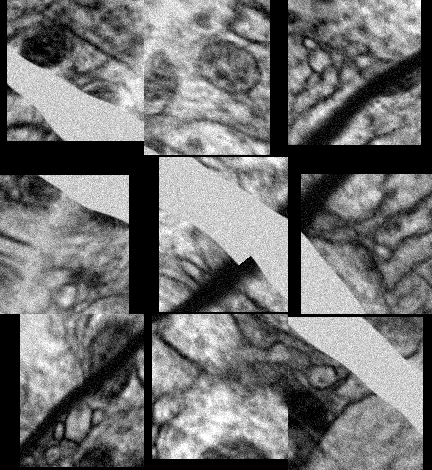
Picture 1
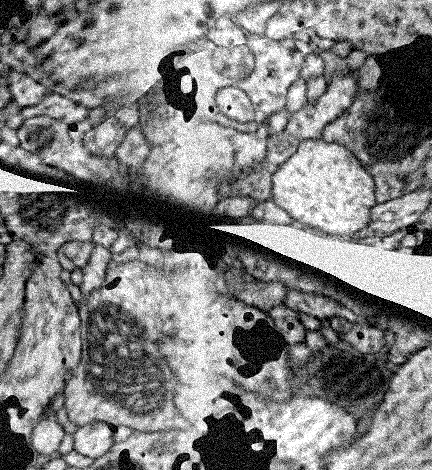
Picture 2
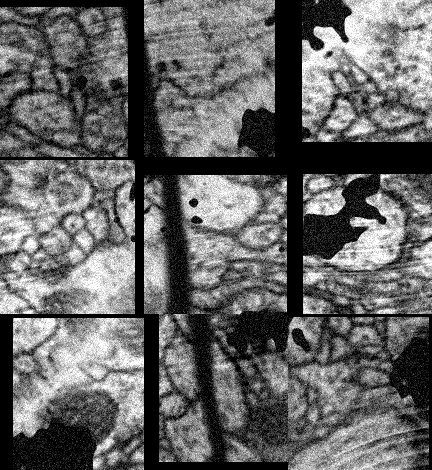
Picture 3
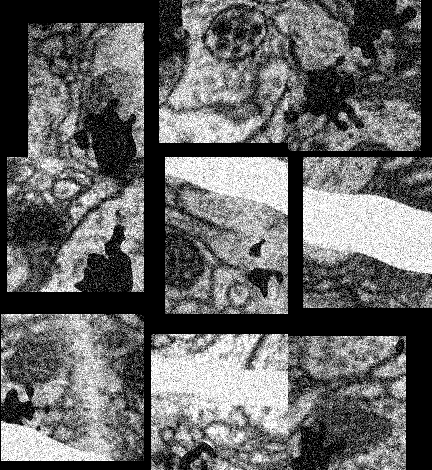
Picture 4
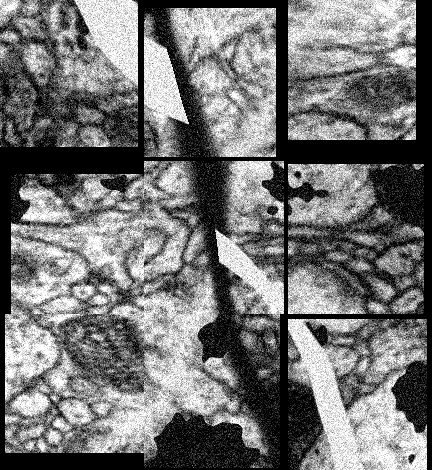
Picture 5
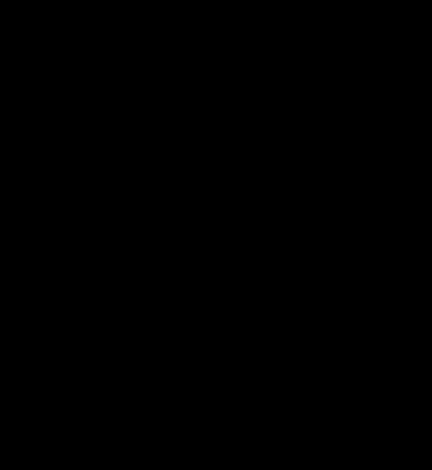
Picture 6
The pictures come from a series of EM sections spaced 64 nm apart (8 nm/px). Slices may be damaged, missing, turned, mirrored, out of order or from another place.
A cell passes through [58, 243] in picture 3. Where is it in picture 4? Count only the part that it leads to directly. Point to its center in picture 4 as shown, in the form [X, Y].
[54, 46]

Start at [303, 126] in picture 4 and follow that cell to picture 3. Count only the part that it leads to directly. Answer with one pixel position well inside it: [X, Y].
[177, 405]

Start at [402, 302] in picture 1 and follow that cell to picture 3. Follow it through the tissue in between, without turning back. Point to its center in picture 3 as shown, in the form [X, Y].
[363, 335]

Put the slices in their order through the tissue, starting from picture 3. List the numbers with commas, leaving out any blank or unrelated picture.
3, 5, 2, 1, 4

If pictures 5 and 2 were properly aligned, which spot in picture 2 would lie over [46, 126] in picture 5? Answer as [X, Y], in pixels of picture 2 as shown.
[36, 127]

